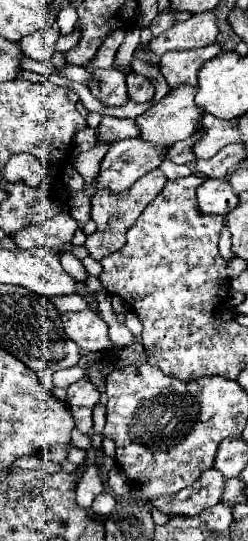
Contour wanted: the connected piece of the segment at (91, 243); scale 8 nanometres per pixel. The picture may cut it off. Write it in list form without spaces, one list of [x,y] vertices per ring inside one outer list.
[[[154,169],[150,173],[146,173],[144,177],[140,177],[130,189],[120,191],[120,193],[108,193],[108,191],[96,191],[92,197],[92,219],[96,221],[98,229],[96,233],[92,233],[86,239],[86,249],[90,253],[92,259],[102,261],[104,257],[116,253],[120,247],[124,247],[126,243],[126,231],[136,223],[136,219],[140,217],[140,213],[144,211],[144,207],[156,199],[156,195],[160,193],[160,189],[164,189],[166,183],[166,175],[160,169]]]

